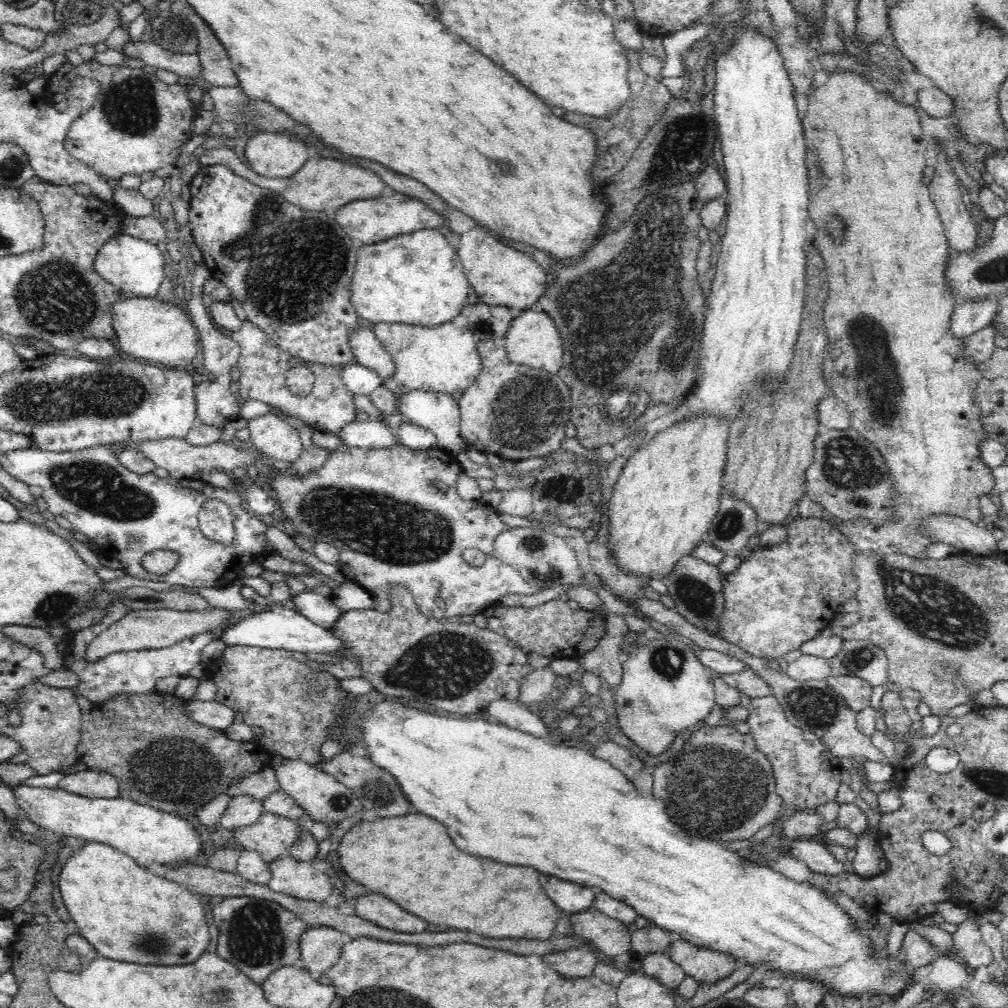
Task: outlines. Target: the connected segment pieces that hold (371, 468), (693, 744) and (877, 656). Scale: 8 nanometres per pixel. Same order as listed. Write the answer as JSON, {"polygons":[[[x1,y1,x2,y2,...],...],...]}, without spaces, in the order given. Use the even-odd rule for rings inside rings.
{"polygons":[[[400,443,396,448,390,448,390,450,384,448,363,449,346,447,344,445,344,447,332,450,330,460,326,462,323,468,301,477,297,477,296,474,288,473,276,475,270,480,270,487,272,487,274,494,276,494,278,507,281,507,281,510,283,510,278,521,291,531,308,536,314,543,325,542,337,548,340,551,340,560,338,563,342,572,347,578,356,581,372,594,372,598,374,598,374,602,376,602,376,606,374,606,376,610,381,610,382,613,390,613,390,610,392,610,392,601,390,601,389,598,390,592,392,592,392,588,396,588,396,586,403,586,403,588,407,588,413,593,413,597,417,601,418,610,427,618,438,621,456,620,461,616,475,617,476,615,486,612,486,610,489,610,488,608,492,608,492,606,498,604,500,598,506,596,506,594,536,594,536,592,540,592,542,589,540,586,537,586,537,584,528,582,514,567,508,566,494,555,494,539,500,532,509,527,500,520,497,507,492,507,492,505,481,499,467,501,460,497,460,493,458,493,457,489,457,478,462,473,464,473,464,471,462,467,460,467,456,457,438,448,416,451,400,445],[434,480,439,482,442,480,442,482,449,484,448,490,445,492,434,490,429,485],[466,548,478,548,480,552,485,554,485,562,481,567,468,566,468,563,462,559,462,552,464,552]],[[724,721,716,726,703,725,700,726,700,728,696,728,693,732,690,732,682,749,673,756,666,758,666,760,662,760,660,764,656,764,656,766,654,766,654,772,649,775,649,778,652,782,652,787,650,788,651,794,654,798,658,798,658,800,664,802,670,820,672,820,684,834,694,836,694,838,702,838,702,840,706,841,714,840,714,842,722,842,722,844,729,844,731,841,748,841,750,838,754,837,759,830,762,830,762,828,777,822,777,819,787,807,786,802,784,802,784,799,780,796,780,793,778,793,778,789,776,788,776,775,774,775,772,761,770,761,766,754,761,750,758,750,751,733,740,733,733,727,732,723,726,723]],[[846,640,836,656,828,659,831,675,864,678,872,686,884,686,888,678,887,654,870,640]]]}

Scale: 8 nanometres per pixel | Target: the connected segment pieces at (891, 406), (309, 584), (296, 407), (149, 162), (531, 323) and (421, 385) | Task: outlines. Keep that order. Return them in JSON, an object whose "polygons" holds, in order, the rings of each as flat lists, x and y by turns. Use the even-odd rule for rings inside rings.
{"polygons":[[[836,68,830,72,830,78,824,84,820,84,820,86,811,84,807,88,805,95,807,105,803,110,801,119,807,144,805,159,809,174,809,215,817,249,826,263,829,282,829,293,823,310,823,323,828,336,823,377,830,388,830,393,840,401,845,402,845,406,850,412,851,426,859,431,864,438,872,442,886,457,886,462,895,477,894,489,898,493,896,513,900,515,898,524,886,524,882,528,875,528,873,524,869,524,865,520,858,520,858,522,846,520,839,529,855,546,859,554,874,556,874,554,888,554,900,551,912,557,925,559,927,557,925,546,934,542,919,532,921,520,928,513,950,513,978,523,983,516,978,494,988,495,990,488,994,486,992,470,984,465,977,449,977,444,986,438,985,434,983,434,983,428,978,422,980,409,978,409,978,405,974,405,974,402,972,402,976,382,983,377,980,376,976,365,968,363,964,359,964,355,962,355,964,339,954,339,949,328,950,315,959,304,959,301,951,294,947,284,945,284,943,270,951,248,939,212,929,195,929,188,923,181,924,168,931,161,931,153,926,148,925,131,916,109,910,103,902,103,900,99,890,92,888,94,880,92,878,88,874,88,874,82,870,78,866,78,864,74,860,74,856,70,842,68,842,72,840,72]],[[305,579,305,584,301,592,297,594,289,592,290,599,296,605,295,610,322,628,332,628,346,613,336,606,332,594,318,582]],[[248,319,243,320,239,330,227,330,224,326,218,326,217,330,238,342,240,346,239,360,234,371,236,380,240,382,238,397,242,402,258,400,290,417,302,420,314,429,337,435,340,435,348,424,357,421,359,411,354,402,355,395,342,381,342,366,310,363,292,358,278,344,273,343,262,328],[296,364,307,367,314,374,315,382,309,396,298,397,292,394,286,385,287,371]],[[67,60,48,76,46,83,46,86,52,90,52,96,58,99,58,105,62,104,60,99,63,90,69,80,76,75,88,75,88,77,98,79,103,90,99,94,98,100,94,102,94,106,71,122,68,134,64,137,63,147,71,154,72,158,93,168,98,174,118,179,123,174,140,175,144,171,156,171,166,166,172,168,176,158,179,157,179,148,192,138,194,135,192,127,196,126,195,117,198,109,197,107,194,109,190,105,188,90,181,88,178,83,166,84,160,81,156,75,146,73,144,68,132,69,128,65,108,66,98,63,96,60,74,66]],[[524,309,522,314,513,318,502,342,507,349,510,363,530,369,546,370,552,374,558,374,558,370,562,368,562,339,547,312]],[[452,321,436,326,375,322,373,327,376,339,390,354,396,368,390,378,382,380,381,386,394,391,398,396,411,390,435,390,453,395,465,391,482,373,481,354,468,327,456,326]]]}

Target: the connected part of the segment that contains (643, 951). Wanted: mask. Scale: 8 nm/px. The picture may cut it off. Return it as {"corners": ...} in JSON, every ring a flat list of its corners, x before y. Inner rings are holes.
{"corners":[[647,921,645,926,637,928,631,933,631,952,629,955,634,960,640,961,646,958,648,952,668,951,673,937,675,935,668,930]]}

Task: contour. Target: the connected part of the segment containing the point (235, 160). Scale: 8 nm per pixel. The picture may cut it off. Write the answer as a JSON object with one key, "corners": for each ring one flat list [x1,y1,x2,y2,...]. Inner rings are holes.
{"corners":[[211,144,205,145,205,151,198,156,201,165,220,164,227,167,230,171,250,179,250,181,258,184,262,188,269,188,275,193,281,194,292,204,302,206,304,210,328,210,328,208,340,208,348,202,354,200,366,200,366,198,378,198,386,184,382,182,382,178,370,170,364,170,360,166,350,166,340,159,324,157,319,154,311,154,306,164,292,176,288,178,270,178,262,176,254,169,248,170,244,163,238,158,233,149,212,147]]}

